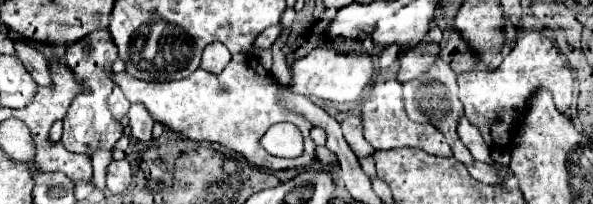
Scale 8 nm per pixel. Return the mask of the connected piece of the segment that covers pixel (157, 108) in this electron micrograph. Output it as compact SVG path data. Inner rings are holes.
M250 52L234 54L230 64L220 74L210 74L198 68L194 74L190 74L184 80L156 84L156 82L136 80L122 72L122 74L114 74L114 82L124 90L130 102L142 102L156 122L170 126L174 132L180 132L190 140L208 140L208 142L224 144L230 150L248 158L248 162L256 166L272 168L272 170L300 168L300 166L308 166L316 158L316 152L314 152L316 144L310 138L312 124L306 122L300 114L278 106L278 100L276 100L278 82L268 70L262 68L258 58ZM276 122L292 122L294 126L298 126L298 130L304 136L302 156L278 158L268 154L262 146L258 146L258 140L262 138L262 134Z

